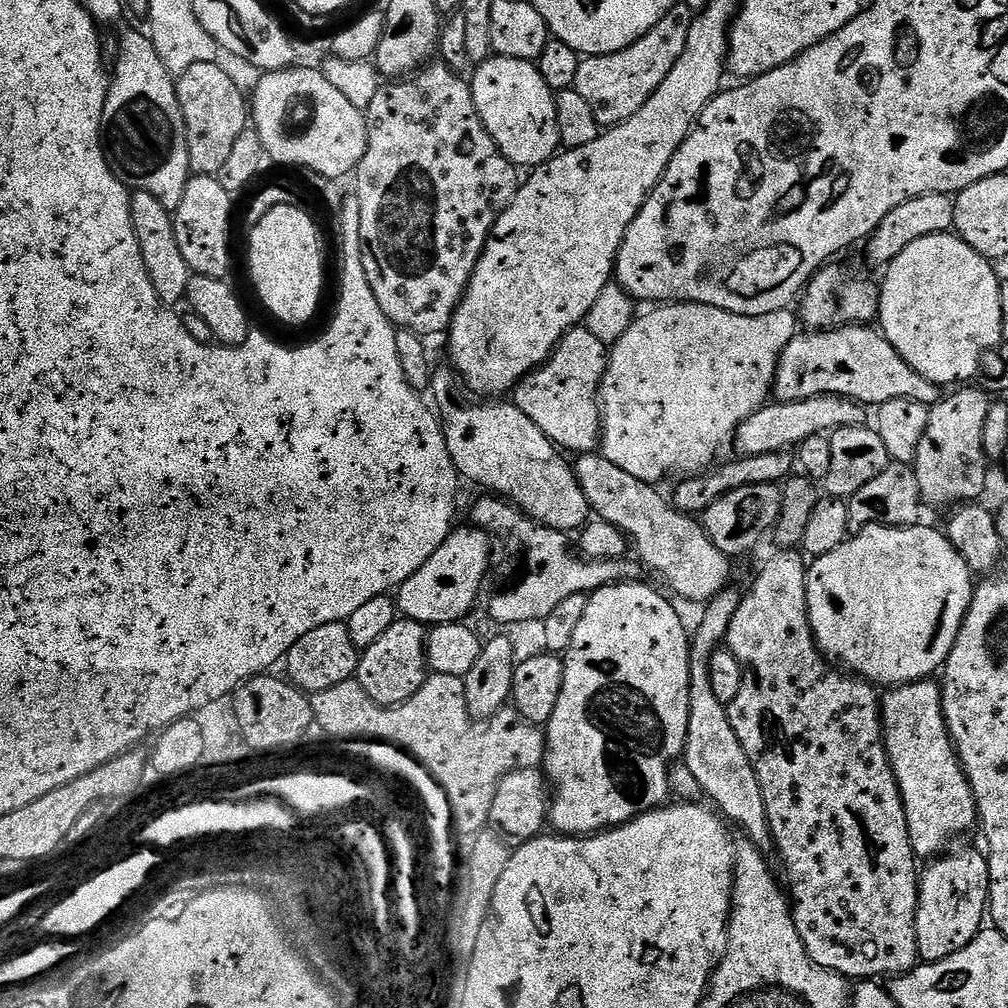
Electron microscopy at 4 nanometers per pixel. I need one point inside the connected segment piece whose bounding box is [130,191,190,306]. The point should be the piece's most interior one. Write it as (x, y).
(153, 227)

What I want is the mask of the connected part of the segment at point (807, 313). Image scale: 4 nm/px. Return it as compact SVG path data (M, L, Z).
M832 262L820 269L811 280L808 281L802 299L798 304L798 316L801 321L808 323L807 327L812 330L827 330L830 328L844 328L847 324L868 324L875 321L880 314L880 285L874 279L867 280L856 272Z

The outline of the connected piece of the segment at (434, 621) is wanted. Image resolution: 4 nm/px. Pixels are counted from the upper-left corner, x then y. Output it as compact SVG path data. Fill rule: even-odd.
M453 527L452 532L430 554L426 566L418 570L406 582L400 585L394 599L399 611L409 620L416 620L425 626L460 622L464 615L476 604L480 596L480 587L484 584L484 575L488 572L488 543L490 537L478 527Z

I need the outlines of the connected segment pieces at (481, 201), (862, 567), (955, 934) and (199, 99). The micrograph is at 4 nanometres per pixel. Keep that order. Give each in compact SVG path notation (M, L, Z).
M442 62L429 63L415 74L381 83L378 94L374 94L370 106L364 112L364 120L368 123L368 145L366 154L362 154L362 162L354 173L354 198L360 211L362 270L366 270L366 279L370 281L370 290L374 290L374 298L378 298L378 306L382 306L382 314L386 314L388 321L395 324L397 329L412 331L421 338L429 338L428 336L434 335L435 332L447 333L460 299L468 289L474 266L486 246L488 235L492 233L494 222L498 222L502 210L506 210L506 206L514 198L518 187L518 169L500 153L494 138L490 138L490 134L484 129L482 118L474 106L471 83L461 73L447 68Z
M923 523L912 524L908 528L888 528L884 524L871 524L869 528L861 528L845 540L842 546L838 546L838 550L830 550L830 554L815 557L808 568L808 621L812 627L812 639L829 661L843 666L849 673L867 680L873 686L899 686L935 677L948 661L950 650L958 638L958 630L966 618L969 604L972 603L974 574L968 568L968 563L941 529L939 532L936 528L924 527Z
M952 846L943 854L937 855L931 861L928 869L921 871L918 876L920 893L916 907L916 941L920 951L919 959L933 964L942 958L950 958L950 954L958 954L976 937L986 924L988 903L988 857L976 848L956 848Z
M215 64L190 66L176 80L178 102L186 122L186 138L190 146L190 166L193 173L216 176L234 151L234 142L250 124L250 104L233 80Z

